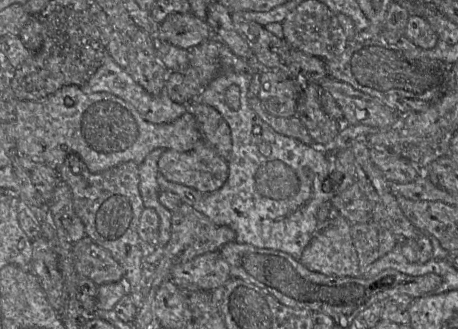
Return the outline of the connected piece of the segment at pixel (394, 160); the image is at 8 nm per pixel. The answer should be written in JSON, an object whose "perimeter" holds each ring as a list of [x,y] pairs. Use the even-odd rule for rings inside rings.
{"perimeter":[[[369,147],[369,149],[372,162],[382,171],[391,184],[411,183],[422,174],[422,171],[410,161],[387,148]]]}

